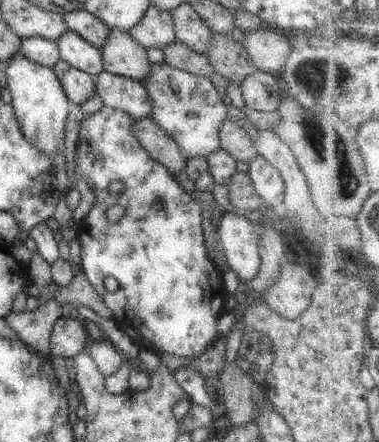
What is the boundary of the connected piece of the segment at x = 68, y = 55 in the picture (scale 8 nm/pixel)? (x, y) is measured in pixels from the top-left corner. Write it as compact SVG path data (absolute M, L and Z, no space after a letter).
M66 30L55 42L58 48L59 61L88 73L92 78L102 71L103 63L100 51L94 46L84 42L80 36Z

